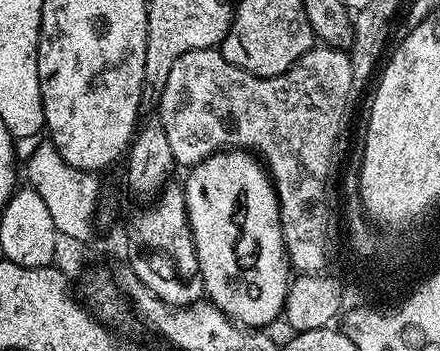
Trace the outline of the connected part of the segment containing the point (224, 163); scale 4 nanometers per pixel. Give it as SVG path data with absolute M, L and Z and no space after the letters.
M225 150L214 153L200 164L191 165L189 172L192 173L188 181L183 181L182 187L204 283L204 296L237 324L253 330L267 329L267 324L281 319L290 283L288 251L284 249L280 225L280 203L267 167L247 150Z

